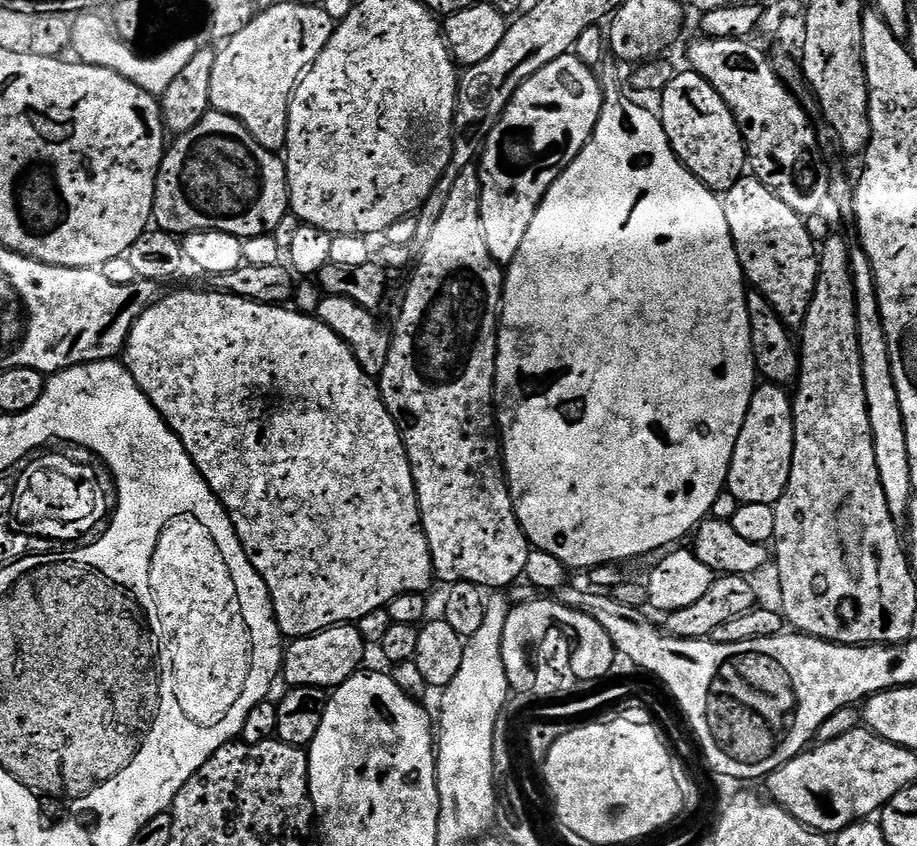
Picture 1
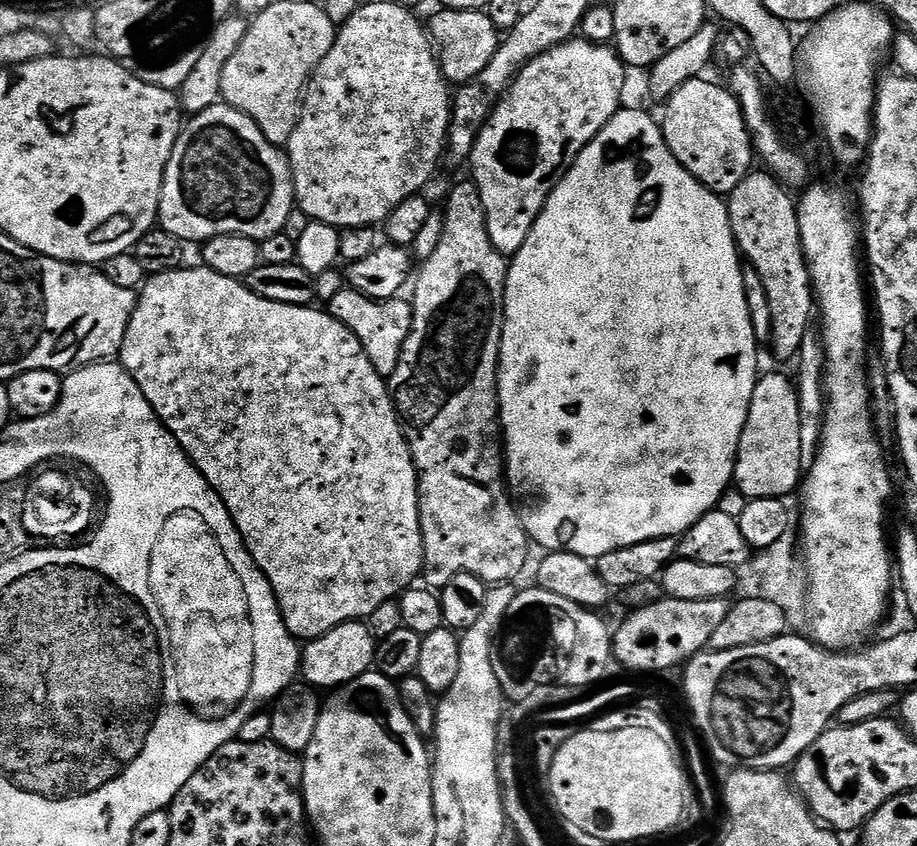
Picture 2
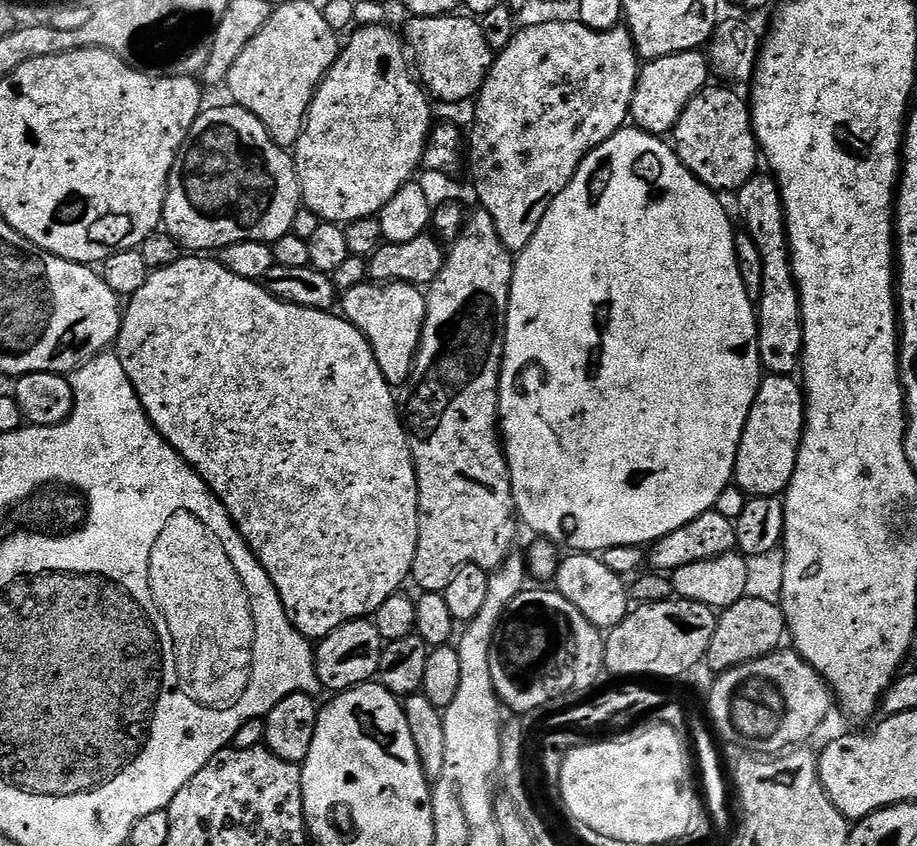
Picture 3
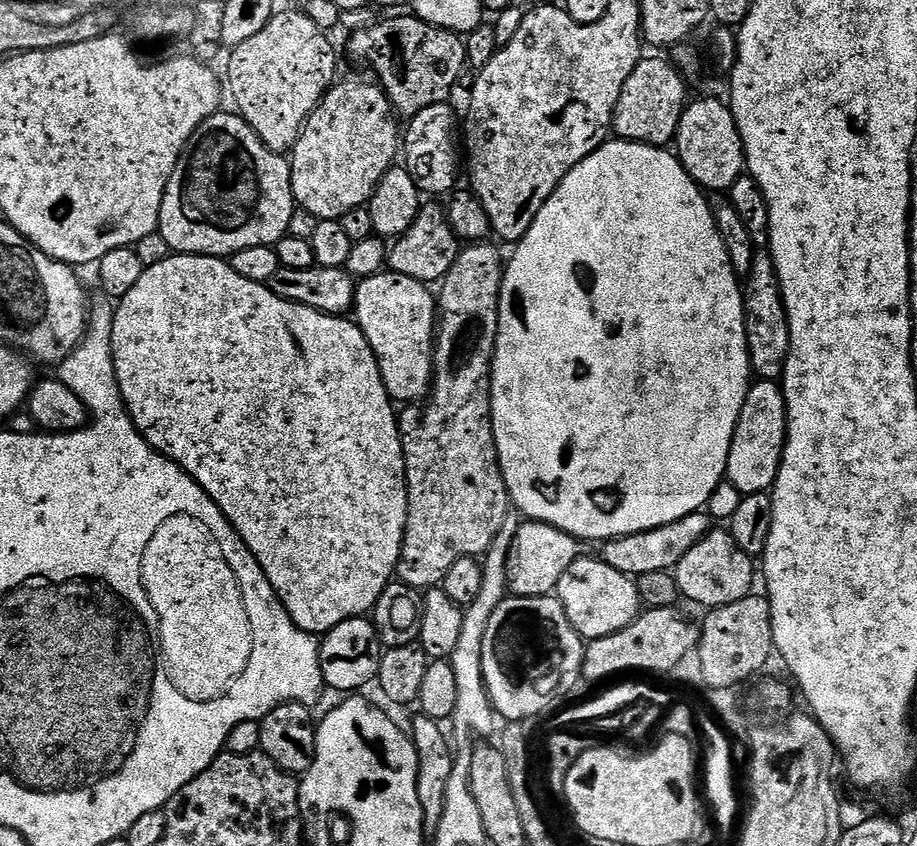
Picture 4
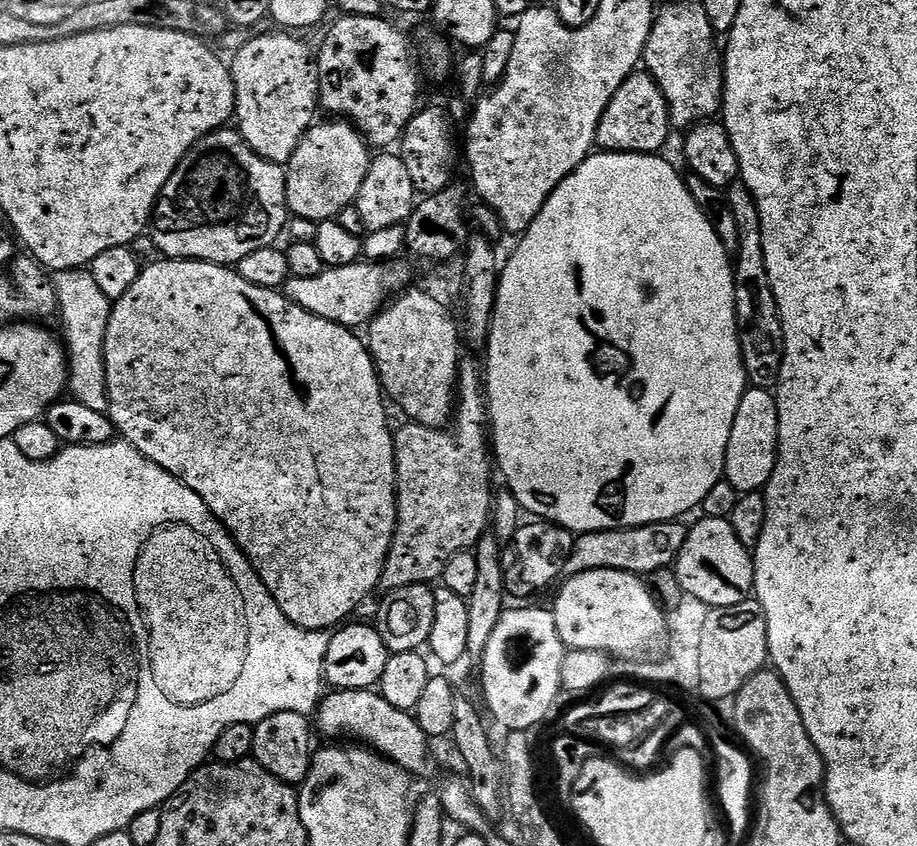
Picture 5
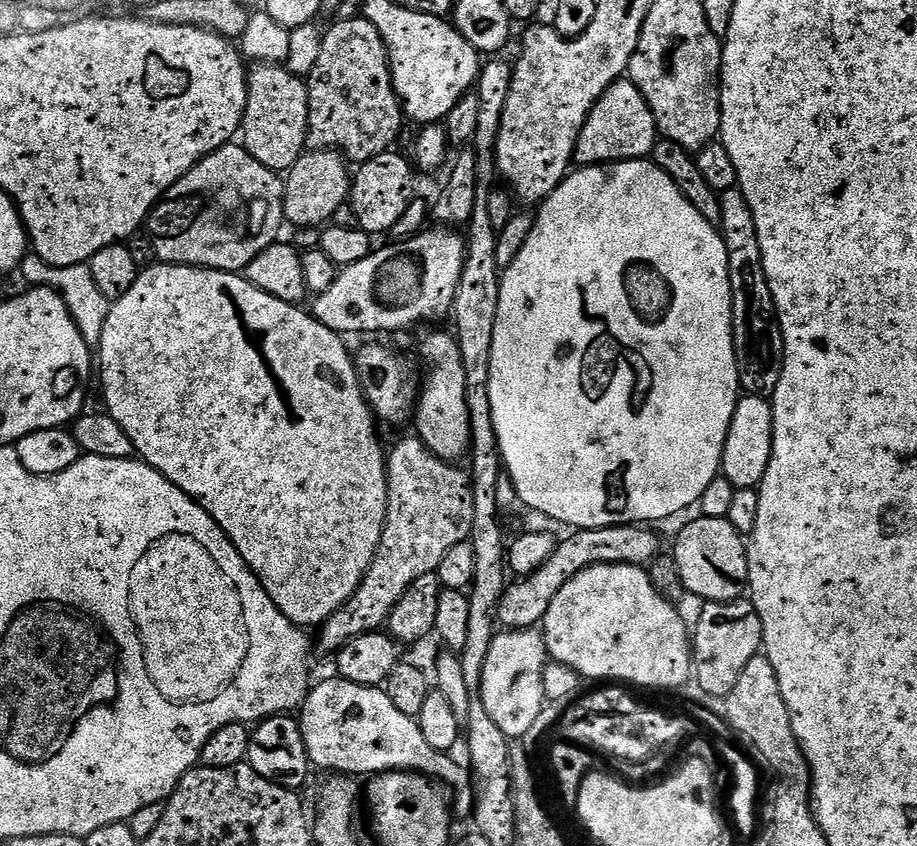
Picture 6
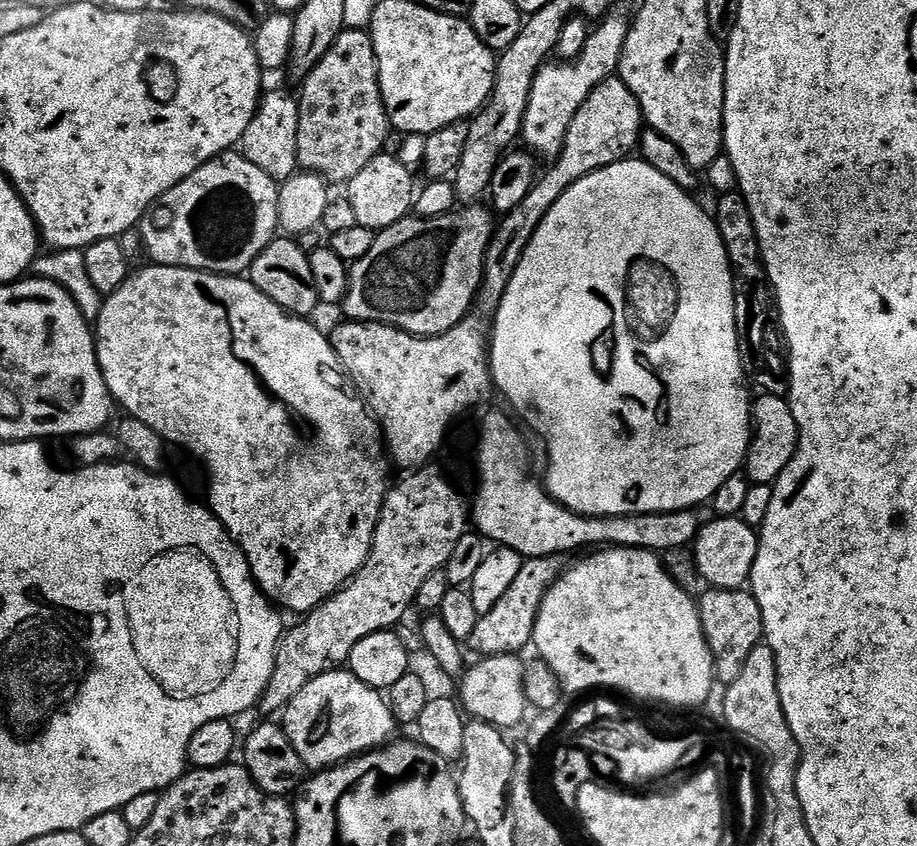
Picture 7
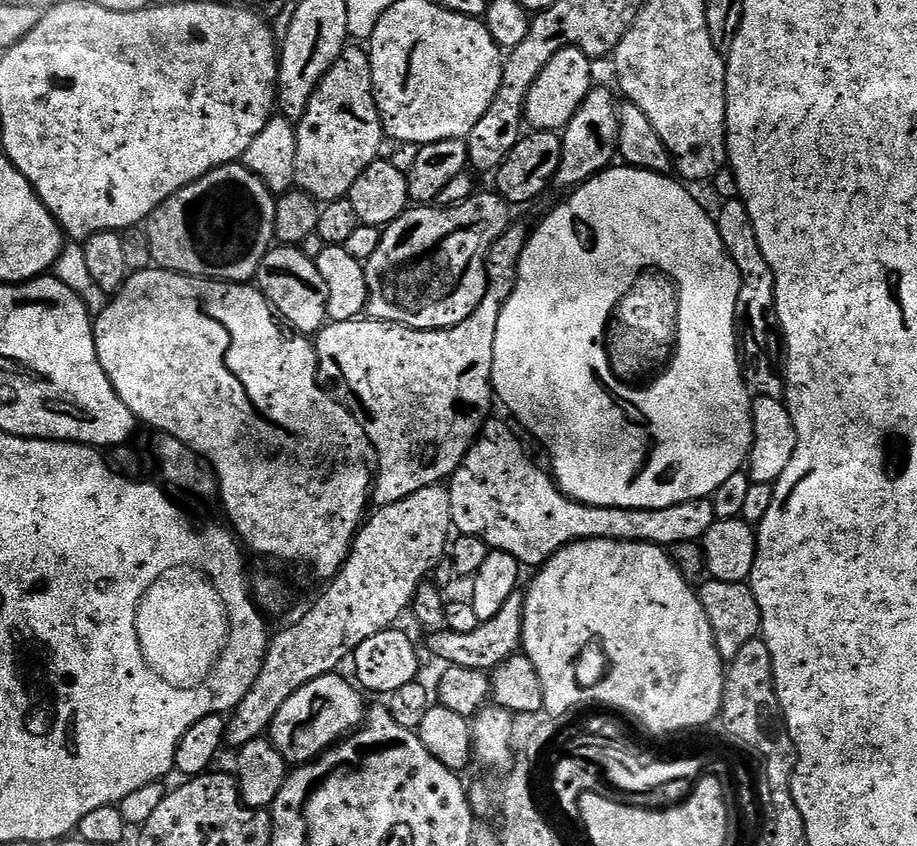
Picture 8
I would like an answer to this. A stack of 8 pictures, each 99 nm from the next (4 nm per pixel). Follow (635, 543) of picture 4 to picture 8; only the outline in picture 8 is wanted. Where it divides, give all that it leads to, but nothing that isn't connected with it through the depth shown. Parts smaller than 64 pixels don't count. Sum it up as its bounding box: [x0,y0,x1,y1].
[427,590,524,674]

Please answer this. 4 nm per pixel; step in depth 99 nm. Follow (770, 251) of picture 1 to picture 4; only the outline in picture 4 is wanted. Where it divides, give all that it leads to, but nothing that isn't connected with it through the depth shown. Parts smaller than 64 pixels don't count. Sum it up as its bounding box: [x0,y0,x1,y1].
[730,174,790,381]

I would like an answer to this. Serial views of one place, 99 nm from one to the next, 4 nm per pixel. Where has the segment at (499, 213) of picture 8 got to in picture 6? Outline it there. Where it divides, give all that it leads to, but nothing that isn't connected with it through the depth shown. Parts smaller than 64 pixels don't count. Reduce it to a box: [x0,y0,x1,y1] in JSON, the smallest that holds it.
[310,226,465,334]

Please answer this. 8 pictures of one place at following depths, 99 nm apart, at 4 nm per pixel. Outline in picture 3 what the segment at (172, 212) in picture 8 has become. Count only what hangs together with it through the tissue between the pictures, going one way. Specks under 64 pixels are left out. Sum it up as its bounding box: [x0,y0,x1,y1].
[162,102,302,254]

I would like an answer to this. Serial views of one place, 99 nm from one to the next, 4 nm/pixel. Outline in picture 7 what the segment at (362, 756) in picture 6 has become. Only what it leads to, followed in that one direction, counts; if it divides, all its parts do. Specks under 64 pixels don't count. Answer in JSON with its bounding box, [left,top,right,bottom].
[282,670,398,770]

